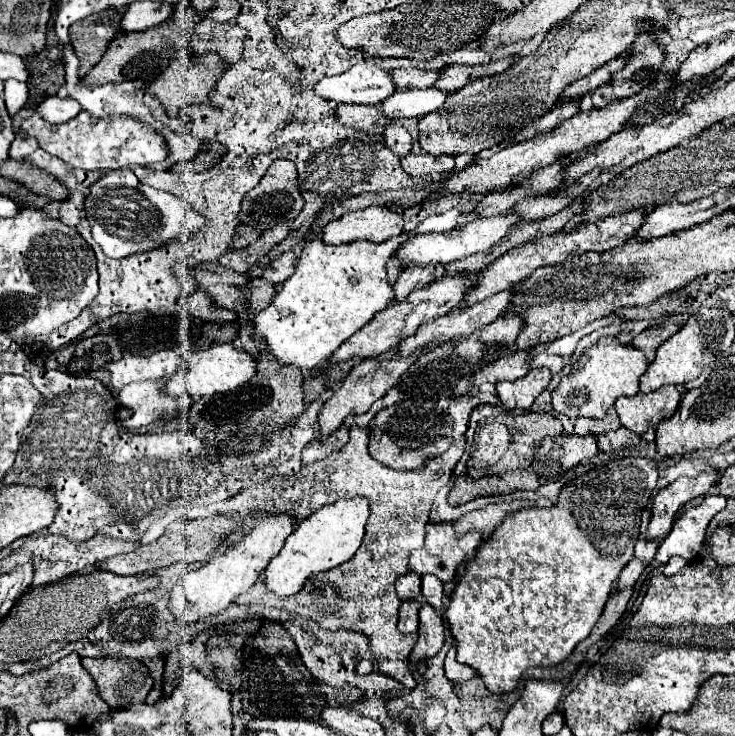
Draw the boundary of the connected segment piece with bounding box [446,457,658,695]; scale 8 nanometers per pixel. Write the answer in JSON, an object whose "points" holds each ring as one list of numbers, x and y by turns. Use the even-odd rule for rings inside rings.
{"points":[[624,457,624,459,616,459,610,461,608,465,590,469,588,473,576,477,574,481,568,481,562,491,560,491,560,499,554,507,550,509,540,509,540,507,532,507,532,509,522,509,516,511,512,517,508,517,498,529,494,529,494,533,490,535,490,539,478,549,476,557,466,565,466,573,460,579,458,587,452,593,446,617,450,623,450,631,454,635,454,639,458,641,458,655,456,659,464,665,470,665,472,669,476,669,486,685,486,689,490,689,492,693,508,693,512,689,516,689,518,679,522,677,524,669,530,667,556,667,560,663,566,661,566,657,572,653,572,649,590,635,592,627,596,625,596,621,600,619,604,605,612,593,612,583,618,579,620,571,624,569,624,565,630,561,632,553,634,553,634,543,640,535,640,513,642,509,648,505,652,491,656,487,656,479,658,479,658,463,654,459,644,459,644,457]]}

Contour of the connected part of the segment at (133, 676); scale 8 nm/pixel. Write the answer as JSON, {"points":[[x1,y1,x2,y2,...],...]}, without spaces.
{"points":[[84,659,82,661,84,669,92,675,96,681,100,697,110,705,112,711,118,709,128,709,130,703,144,703,148,691,152,689,152,677,148,669,140,661,130,661,130,659]]}

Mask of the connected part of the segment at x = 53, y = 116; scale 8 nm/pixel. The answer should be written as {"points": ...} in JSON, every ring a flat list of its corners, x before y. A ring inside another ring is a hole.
{"points":[[48,97,34,111,48,123,66,123,80,113,80,105,74,99]]}

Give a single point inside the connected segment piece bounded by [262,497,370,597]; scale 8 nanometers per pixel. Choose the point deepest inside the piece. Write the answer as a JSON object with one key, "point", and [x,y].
{"point":[326,539]}

